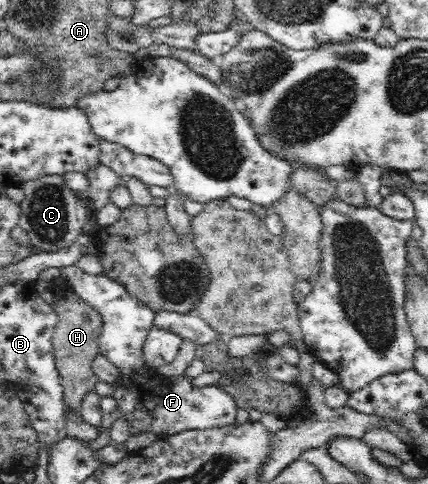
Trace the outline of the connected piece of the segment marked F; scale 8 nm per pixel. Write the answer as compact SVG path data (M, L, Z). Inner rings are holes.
M78 265L64 266L62 278L70 282L70 286L76 290L76 294L85 300L94 310L97 310L104 320L101 331L99 350L116 367L116 380L113 386L112 399L116 401L121 410L121 416L129 422L129 430L132 435L152 431L159 436L168 436L190 430L190 428L220 428L237 422L237 405L233 397L228 395L218 385L194 388L192 382L186 376L166 379L164 376L154 374L154 370L146 366L143 345L153 328L155 312L134 298L127 287L118 281L106 276L104 273L91 275ZM126 390L133 393L133 401L142 398L140 404L124 403Z

